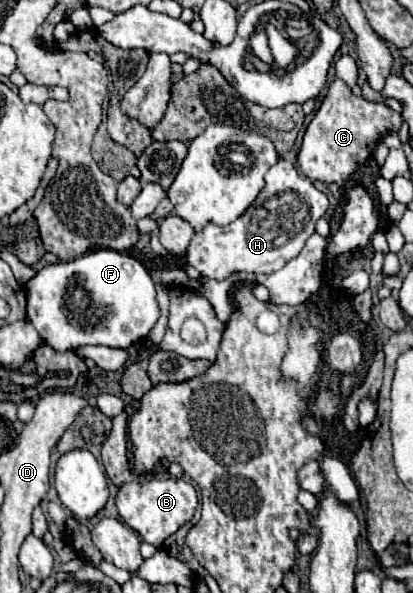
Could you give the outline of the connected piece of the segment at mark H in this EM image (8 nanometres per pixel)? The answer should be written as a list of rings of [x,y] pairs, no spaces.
[[[280,159],[270,167],[264,179],[266,187],[236,221],[224,227],[208,223],[204,229],[194,233],[186,251],[186,261],[200,275],[222,281],[234,271],[274,273],[302,251],[308,237],[314,233],[316,221],[328,211],[328,197],[286,159]]]

